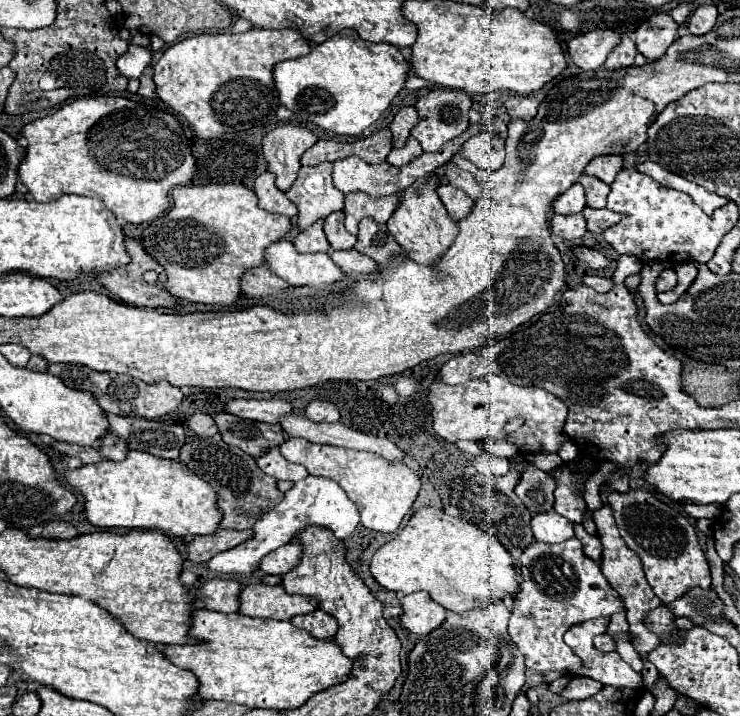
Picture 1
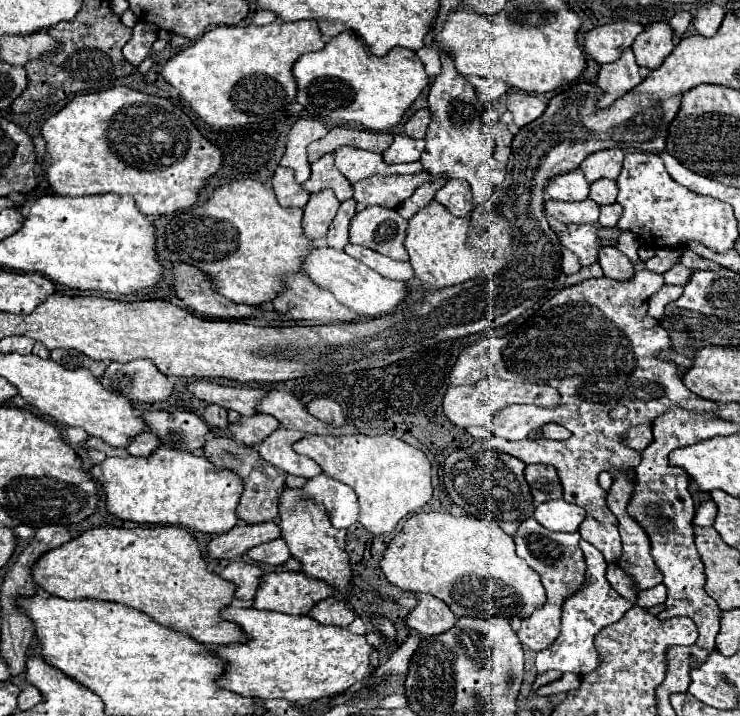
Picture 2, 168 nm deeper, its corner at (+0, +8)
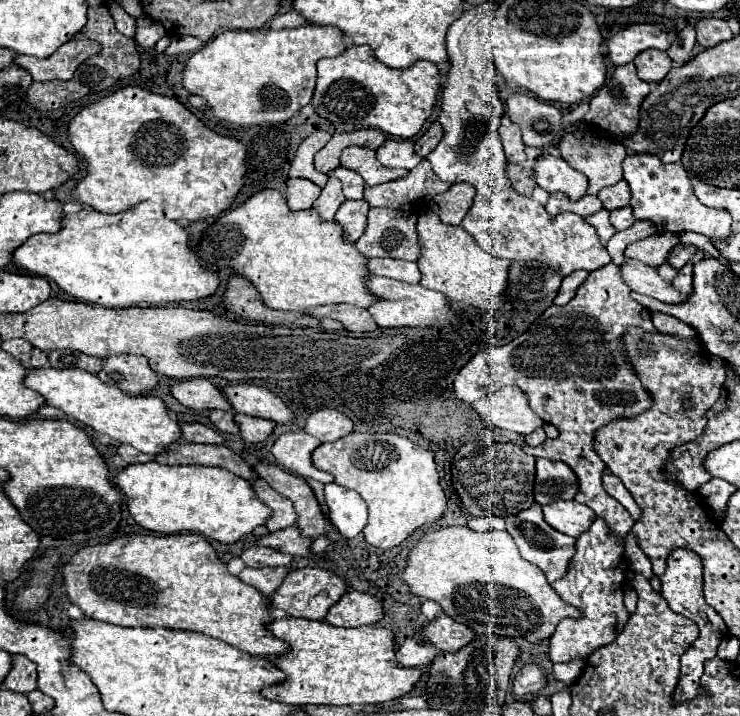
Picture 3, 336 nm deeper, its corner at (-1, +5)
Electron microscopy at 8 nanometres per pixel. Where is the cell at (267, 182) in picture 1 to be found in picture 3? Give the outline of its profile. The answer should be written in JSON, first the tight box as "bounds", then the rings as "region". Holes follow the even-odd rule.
{"bounds":[287,178,321,210],"region":[[[303,178],[287,180],[287,204],[291,210],[307,210],[319,198],[321,188]]]}

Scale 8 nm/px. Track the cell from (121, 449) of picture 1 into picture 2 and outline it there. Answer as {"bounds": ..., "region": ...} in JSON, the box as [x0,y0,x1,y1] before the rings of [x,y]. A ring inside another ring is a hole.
{"bounds":[126,431,160,457],"region":[[[144,431],[144,433],[138,433],[138,437],[132,437],[130,439],[130,445],[126,445],[126,451],[130,455],[146,457],[154,449],[158,449],[158,447],[160,447],[160,441],[154,435],[150,435],[150,431]]]}

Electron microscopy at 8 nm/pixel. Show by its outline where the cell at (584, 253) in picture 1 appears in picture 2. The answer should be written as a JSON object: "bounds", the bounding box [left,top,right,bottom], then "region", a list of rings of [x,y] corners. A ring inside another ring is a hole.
{"bounds":[598,245,634,281],"region":[[[604,245],[598,251],[598,263],[600,263],[604,275],[610,279],[626,281],[634,275],[634,267],[628,261],[628,257],[624,253],[620,253],[614,245]]]}

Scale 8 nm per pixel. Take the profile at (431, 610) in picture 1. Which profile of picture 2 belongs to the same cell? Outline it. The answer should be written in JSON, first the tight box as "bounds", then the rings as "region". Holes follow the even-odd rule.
{"bounds":[406,593,456,637],"region":[[[418,593],[416,597],[418,597],[418,605],[406,617],[406,623],[414,631],[430,637],[430,635],[440,635],[440,633],[448,631],[456,623],[454,613],[448,609],[448,605],[444,601],[432,597],[428,593],[426,595]]]}

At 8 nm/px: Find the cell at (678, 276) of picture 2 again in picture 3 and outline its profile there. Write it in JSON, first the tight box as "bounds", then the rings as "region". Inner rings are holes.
{"bounds":[673,262,693,296],"region":[[[691,262],[685,264],[685,266],[679,270],[677,278],[673,280],[673,286],[679,288],[679,292],[685,294],[685,296],[689,296],[689,294],[693,292],[693,264],[691,264]]]}

